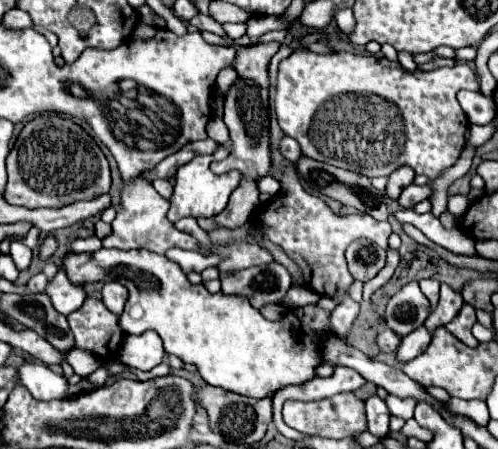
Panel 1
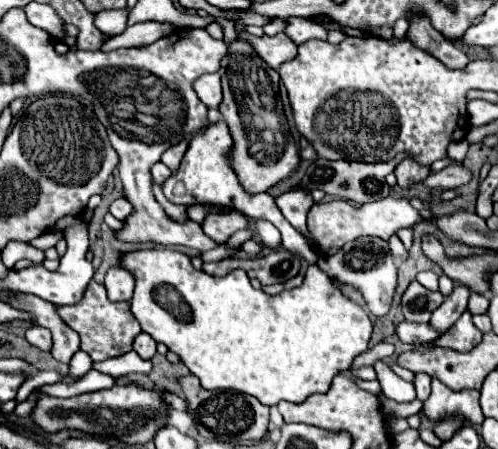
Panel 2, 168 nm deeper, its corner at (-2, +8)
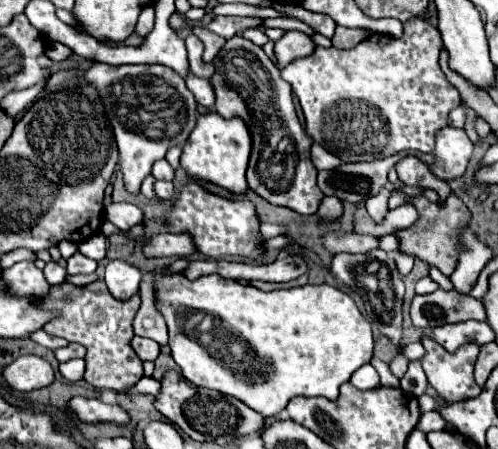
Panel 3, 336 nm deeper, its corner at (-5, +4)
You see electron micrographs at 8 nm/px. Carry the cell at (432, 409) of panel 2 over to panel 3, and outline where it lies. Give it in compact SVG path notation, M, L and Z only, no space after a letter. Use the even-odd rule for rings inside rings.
M427 336L421 340L421 344L427 348L427 356L421 360L427 380L445 402L459 402L459 400L475 398L481 392L481 388L473 380L473 366L475 366L477 354L479 354L477 344L463 344L455 352L447 352L441 344L437 344L435 340L431 340Z

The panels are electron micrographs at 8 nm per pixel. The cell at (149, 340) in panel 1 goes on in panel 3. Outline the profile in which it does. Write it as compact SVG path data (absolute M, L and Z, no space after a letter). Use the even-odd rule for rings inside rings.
M135 336L131 342L131 348L137 352L137 356L141 360L155 360L159 356L159 344L151 338L141 338L141 336Z

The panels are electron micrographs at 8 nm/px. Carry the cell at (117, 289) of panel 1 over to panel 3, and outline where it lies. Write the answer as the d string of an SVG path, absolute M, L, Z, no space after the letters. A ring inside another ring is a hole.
M111 260L105 268L105 284L117 300L129 300L133 294L137 294L139 282L141 282L141 272L129 262Z

